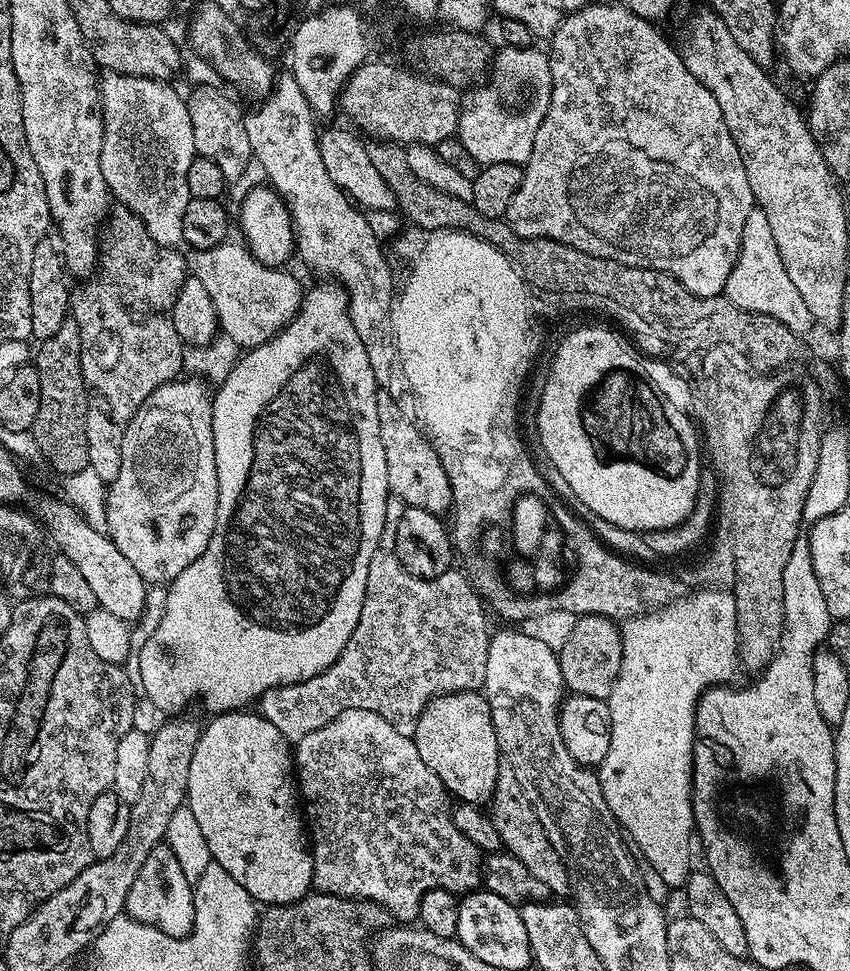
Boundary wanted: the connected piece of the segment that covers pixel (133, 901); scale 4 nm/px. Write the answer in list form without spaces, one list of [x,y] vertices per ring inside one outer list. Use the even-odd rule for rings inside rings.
[[[167,846],[155,848],[150,850],[150,858],[146,858],[142,870],[138,870],[134,886],[130,886],[127,915],[162,930],[167,936],[187,936],[194,922],[193,891],[194,884],[187,880],[171,850]]]

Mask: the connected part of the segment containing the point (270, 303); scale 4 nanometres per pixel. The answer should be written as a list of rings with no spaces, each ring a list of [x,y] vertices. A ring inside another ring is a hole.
[[[225,242],[201,252],[193,251],[192,260],[190,256],[190,272],[200,279],[202,286],[206,286],[206,290],[210,293],[210,302],[214,302],[214,310],[218,314],[219,331],[225,336],[234,338],[234,342],[239,344],[241,349],[247,350],[266,343],[272,336],[277,336],[298,315],[306,288],[305,285],[300,285],[298,277],[284,272],[288,270],[283,267],[266,266],[258,262],[258,258],[254,258],[254,254],[243,243],[232,243]]]

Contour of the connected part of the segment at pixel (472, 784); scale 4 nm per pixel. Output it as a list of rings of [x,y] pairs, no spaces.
[[[479,691],[435,696],[418,718],[414,739],[422,762],[438,774],[445,792],[461,804],[484,806],[491,801],[502,757],[492,721],[492,707]]]

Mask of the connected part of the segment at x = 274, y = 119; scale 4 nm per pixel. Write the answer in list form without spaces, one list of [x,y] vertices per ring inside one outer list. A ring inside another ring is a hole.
[[[291,74],[281,75],[272,85],[271,92],[259,101],[260,104],[252,113],[244,116],[246,138],[250,138],[250,146],[259,171],[266,177],[267,183],[278,193],[292,216],[292,231],[296,233],[296,252],[314,271],[317,277],[331,278],[341,284],[348,293],[348,313],[350,322],[354,322],[354,330],[358,330],[358,338],[362,338],[362,346],[366,352],[372,352],[370,370],[374,370],[376,380],[392,380],[392,344],[388,344],[388,315],[391,314],[393,301],[392,271],[389,268],[389,257],[382,247],[382,241],[374,238],[370,225],[366,223],[364,212],[339,188],[334,186],[334,178],[326,174],[326,166],[322,163],[320,142],[318,139],[317,121],[298,82]]]

